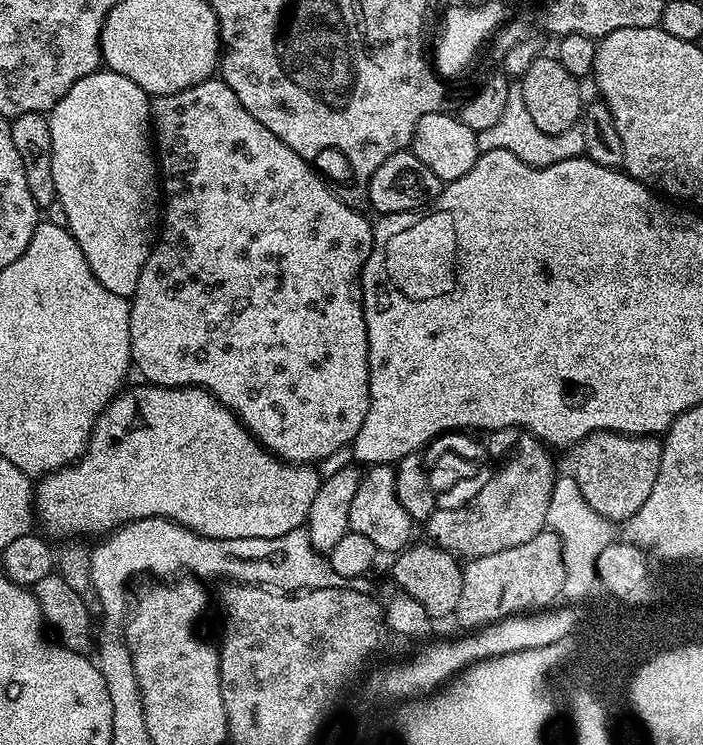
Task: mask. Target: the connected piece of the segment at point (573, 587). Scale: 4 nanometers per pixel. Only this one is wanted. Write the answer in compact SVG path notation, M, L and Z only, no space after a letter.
M571 474L557 475L554 482L554 494L550 494L550 510L546 510L547 527L562 542L562 562L566 570L563 599L568 602L587 601L590 591L588 585L596 578L598 558L602 558L602 550L613 543L613 525L598 510L590 507L590 502L582 498L582 490L578 487L575 476Z

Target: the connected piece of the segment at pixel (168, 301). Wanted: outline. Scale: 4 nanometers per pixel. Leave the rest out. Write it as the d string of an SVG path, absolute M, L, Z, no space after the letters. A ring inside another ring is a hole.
M219 78L203 80L198 86L190 86L178 94L166 94L154 96L150 100L150 128L154 133L154 152L158 157L158 176L162 181L162 223L158 229L155 244L152 245L150 258L146 258L146 266L142 266L142 274L138 278L138 286L130 297L130 350L132 351L132 363L135 371L140 371L145 381L149 384L157 384L159 388L206 388L212 395L217 396L234 415L244 423L245 428L260 441L263 448L268 449L273 456L290 464L315 465L315 460L324 460L327 456L335 454L339 448L347 449L353 443L362 430L362 422L366 422L366 410L370 406L370 382L368 381L368 335L366 334L366 318L364 317L364 299L360 289L360 275L364 269L366 258L370 258L372 249L373 221L367 220L348 201L340 199L335 191L328 189L329 181L309 161L304 160L286 142L274 138L242 102L238 102L238 94L226 86L226 82Z

